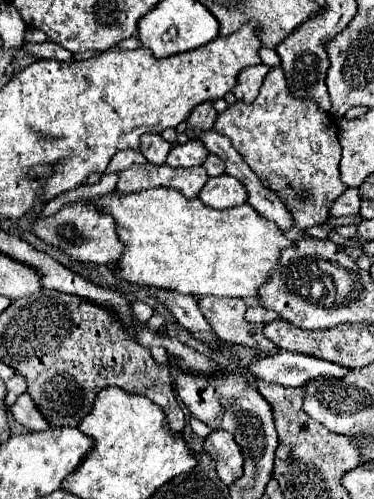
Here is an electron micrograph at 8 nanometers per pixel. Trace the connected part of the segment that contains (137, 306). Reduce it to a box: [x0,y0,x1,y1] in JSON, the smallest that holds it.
[130,302,154,324]

